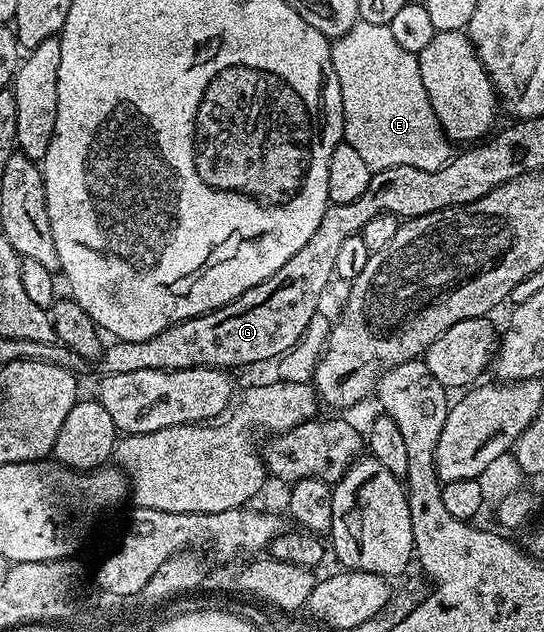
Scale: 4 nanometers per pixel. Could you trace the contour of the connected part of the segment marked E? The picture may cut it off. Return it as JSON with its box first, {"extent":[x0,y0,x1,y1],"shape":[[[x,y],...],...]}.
{"extent":[330,22,452,173],"shape":[[[359,22],[342,36],[337,37],[330,45],[332,66],[336,70],[336,78],[340,82],[340,98],[344,126],[342,134],[345,143],[350,144],[368,162],[371,173],[379,172],[392,166],[416,166],[416,170],[440,170],[451,159],[452,141],[447,136],[434,111],[432,102],[428,102],[428,94],[424,90],[424,82],[420,78],[418,57],[413,52],[404,50],[392,38],[392,30],[388,24],[367,24]]]}

